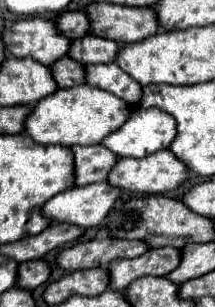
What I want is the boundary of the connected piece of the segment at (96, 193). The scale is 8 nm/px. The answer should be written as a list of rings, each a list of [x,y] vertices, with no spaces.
[[[107,182],[75,186],[53,196],[43,206],[43,214],[53,222],[67,222],[81,228],[91,228],[109,214],[119,196],[121,190],[117,186],[109,186]]]

